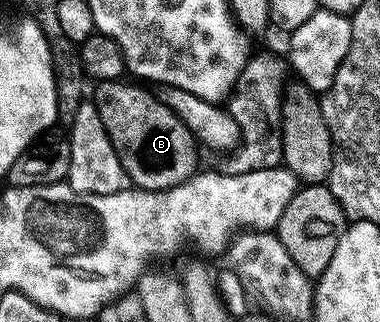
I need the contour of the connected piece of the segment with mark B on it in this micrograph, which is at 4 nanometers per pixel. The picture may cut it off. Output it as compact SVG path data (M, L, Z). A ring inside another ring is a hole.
M126 79L100 80L94 85L93 103L97 114L101 114L101 126L105 126L105 134L109 134L109 142L113 142L113 150L127 171L127 179L136 189L145 192L165 192L167 189L185 183L200 171L200 145L195 136L187 129L185 122L161 102L154 91L146 92L135 84L126 84Z

